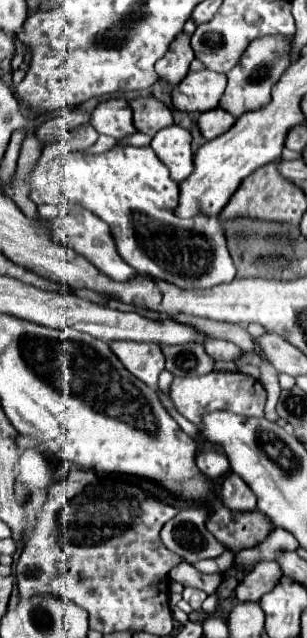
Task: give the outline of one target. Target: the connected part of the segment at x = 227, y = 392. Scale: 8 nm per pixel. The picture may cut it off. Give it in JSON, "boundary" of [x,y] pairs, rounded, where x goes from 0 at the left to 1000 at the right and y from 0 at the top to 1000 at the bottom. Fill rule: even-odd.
{"boundary":[[[681,585],[661,591],[570,591],[557,600],[557,629],[570,641],[635,666],[655,666],[661,647],[700,641],[739,641],[805,654],[857,654],[863,650],[863,607],[844,594],[824,594],[792,585]]]}

